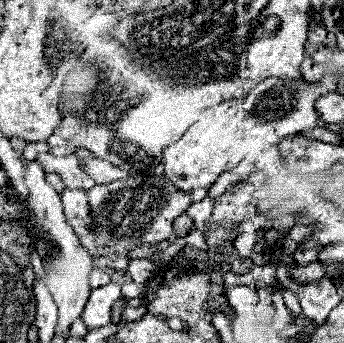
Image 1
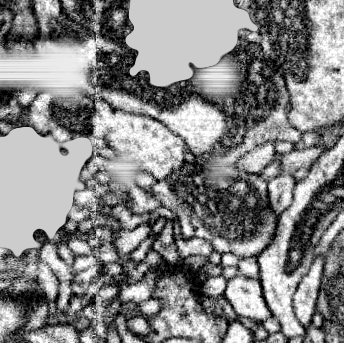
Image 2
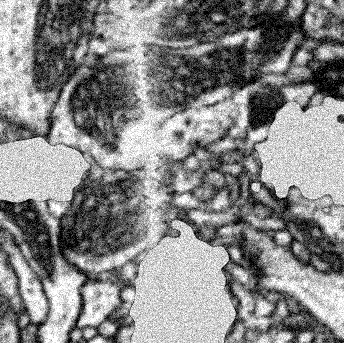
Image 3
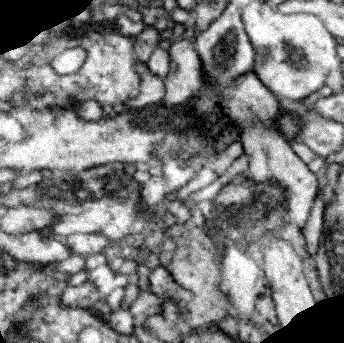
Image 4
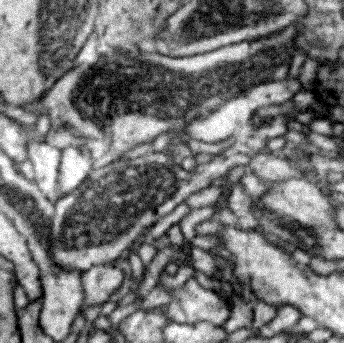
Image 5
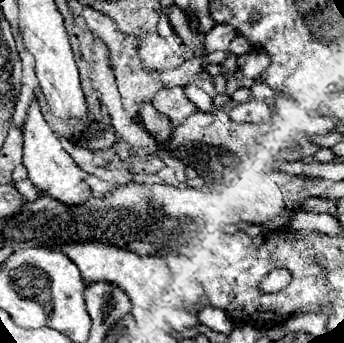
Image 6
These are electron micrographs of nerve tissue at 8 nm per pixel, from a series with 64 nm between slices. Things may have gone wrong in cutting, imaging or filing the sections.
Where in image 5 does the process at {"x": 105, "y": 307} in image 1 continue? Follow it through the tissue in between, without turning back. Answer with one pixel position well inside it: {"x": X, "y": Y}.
{"x": 101, "y": 281}

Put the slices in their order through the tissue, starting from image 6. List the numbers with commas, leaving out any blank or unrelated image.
6, 4, 5, 3, 2, 1

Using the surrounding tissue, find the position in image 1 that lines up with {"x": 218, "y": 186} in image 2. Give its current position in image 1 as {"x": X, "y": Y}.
{"x": 131, "y": 192}

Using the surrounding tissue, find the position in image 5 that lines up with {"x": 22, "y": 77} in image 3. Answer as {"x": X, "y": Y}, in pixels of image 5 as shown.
{"x": 21, "y": 67}

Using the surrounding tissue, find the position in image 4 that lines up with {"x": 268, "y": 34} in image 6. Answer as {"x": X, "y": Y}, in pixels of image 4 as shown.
{"x": 76, "y": 320}

